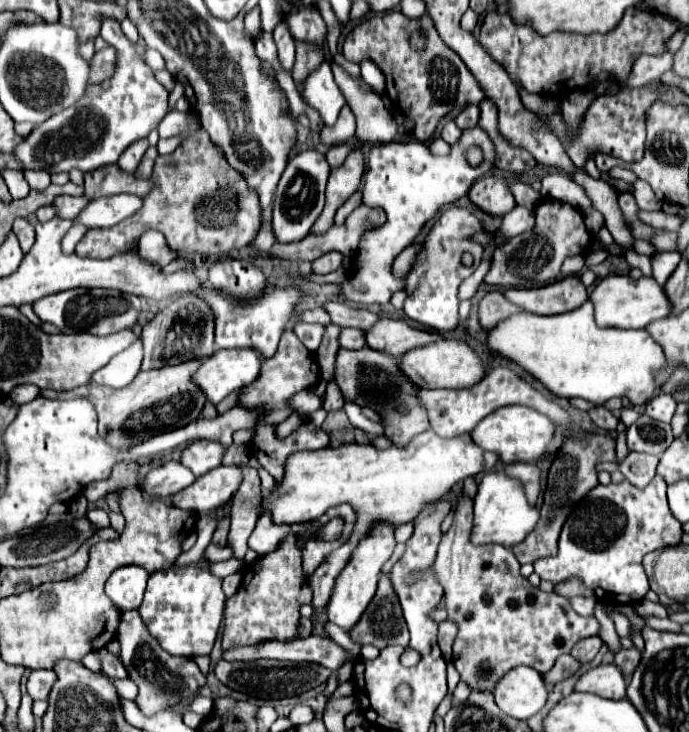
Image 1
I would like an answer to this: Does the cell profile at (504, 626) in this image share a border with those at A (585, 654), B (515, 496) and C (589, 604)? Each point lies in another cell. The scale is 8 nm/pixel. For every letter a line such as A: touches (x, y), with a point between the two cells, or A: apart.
A: touches (582, 639)
B: touches (484, 543)
C: touches (577, 611)

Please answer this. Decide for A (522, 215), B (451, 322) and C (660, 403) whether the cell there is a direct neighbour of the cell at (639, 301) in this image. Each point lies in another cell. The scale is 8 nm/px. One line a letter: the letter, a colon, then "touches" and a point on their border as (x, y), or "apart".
A: apart
B: apart
C: apart

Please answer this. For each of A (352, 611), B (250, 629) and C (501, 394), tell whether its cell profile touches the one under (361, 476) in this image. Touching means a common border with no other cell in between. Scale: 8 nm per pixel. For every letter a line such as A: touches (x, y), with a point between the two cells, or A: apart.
A: touches (351, 553)
B: touches (311, 590)
C: touches (446, 437)

